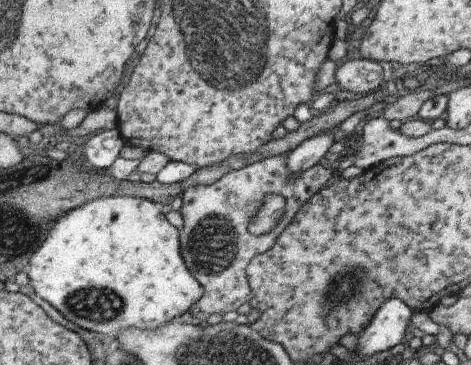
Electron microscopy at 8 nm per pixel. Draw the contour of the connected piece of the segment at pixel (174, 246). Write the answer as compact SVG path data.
M128 195L101 198L94 202L88 202L76 210L70 210L60 220L56 220L56 226L52 228L48 240L42 248L38 248L36 256L32 256L32 266L29 269L29 278L36 292L51 302L66 318L82 326L86 330L107 334L108 336L119 336L127 329L157 329L170 324L172 320L179 319L186 312L191 311L207 295L207 289L200 282L199 277L192 272L191 266L183 252L182 231L178 230L168 216L161 210L161 204L144 197Z

